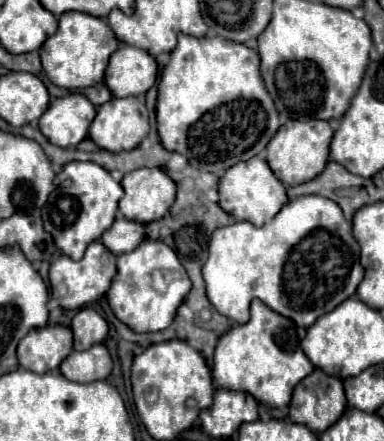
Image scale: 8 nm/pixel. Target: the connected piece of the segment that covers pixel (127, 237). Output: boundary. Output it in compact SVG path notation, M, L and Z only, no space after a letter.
M118 217L114 221L114 225L108 231L104 231L102 237L100 237L100 241L114 255L130 253L132 249L136 249L140 245L142 239L144 239L144 225L130 221L126 217Z

